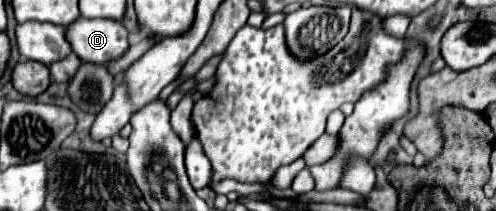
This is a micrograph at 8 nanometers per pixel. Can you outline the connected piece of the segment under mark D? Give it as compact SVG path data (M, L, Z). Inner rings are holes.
M77 19L65 29L67 43L81 61L107 63L119 59L129 43L123 23L113 19Z

